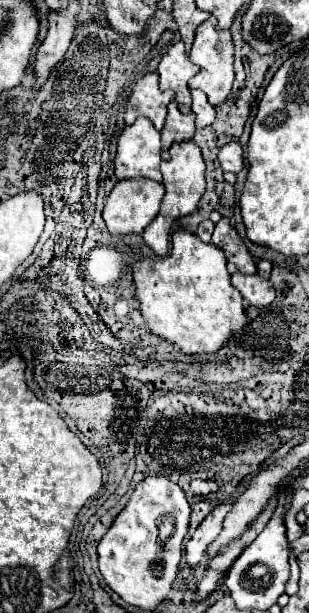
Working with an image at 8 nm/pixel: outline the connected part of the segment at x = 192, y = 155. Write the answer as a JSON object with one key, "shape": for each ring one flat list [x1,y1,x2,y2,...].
{"shape":[[173,143,169,153,171,153,169,161,161,163,163,185,165,185,165,197,161,203,161,211,153,219,153,223,149,223,149,227,145,227,145,233,143,233,145,243,155,253,161,253,161,255,167,255,167,251,169,251,169,233,171,233,173,223,185,215,191,215,195,211,201,195,205,193,205,163,203,163,199,147,195,143]]}

